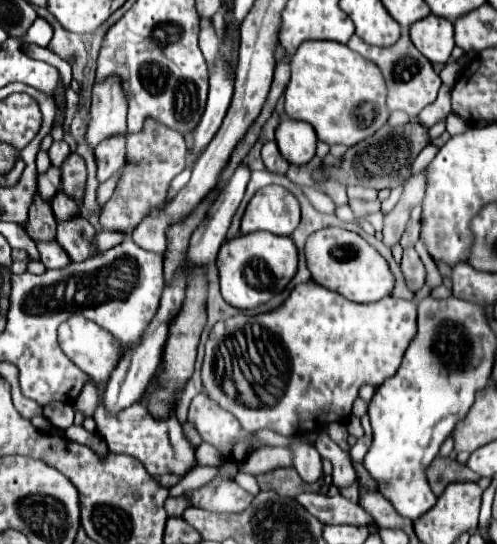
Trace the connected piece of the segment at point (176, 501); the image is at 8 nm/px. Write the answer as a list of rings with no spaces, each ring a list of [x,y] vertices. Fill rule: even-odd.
[[[181,495],[181,497],[169,497],[169,499],[165,501],[165,509],[167,509],[167,513],[169,513],[171,517],[181,517],[185,507],[187,507],[187,509],[193,507],[191,497],[187,497],[187,503],[185,503],[185,497],[183,497],[183,495]]]

